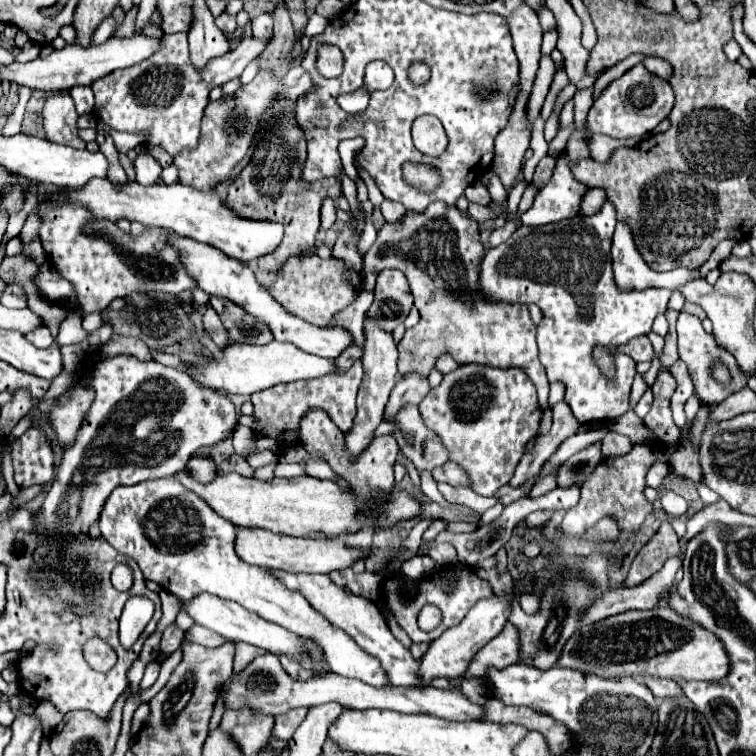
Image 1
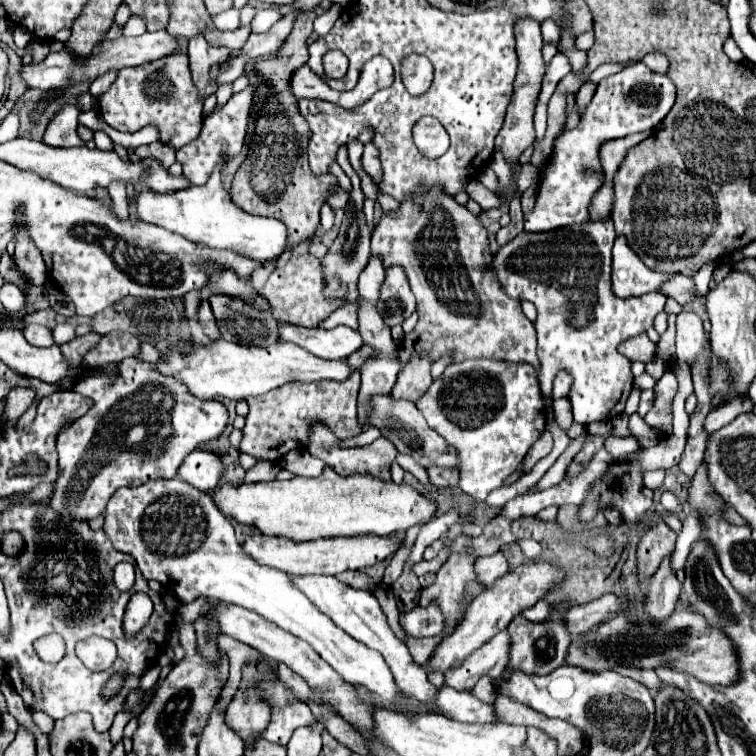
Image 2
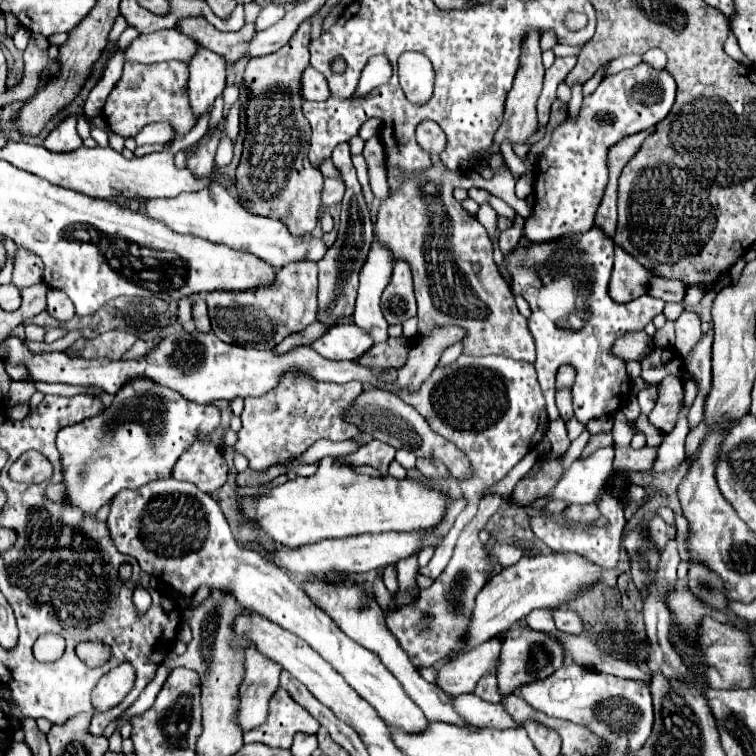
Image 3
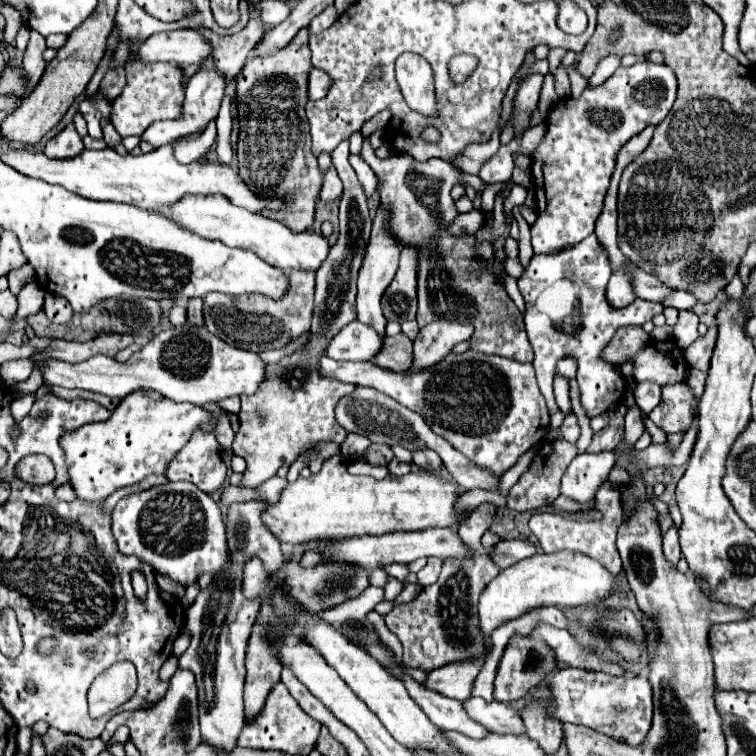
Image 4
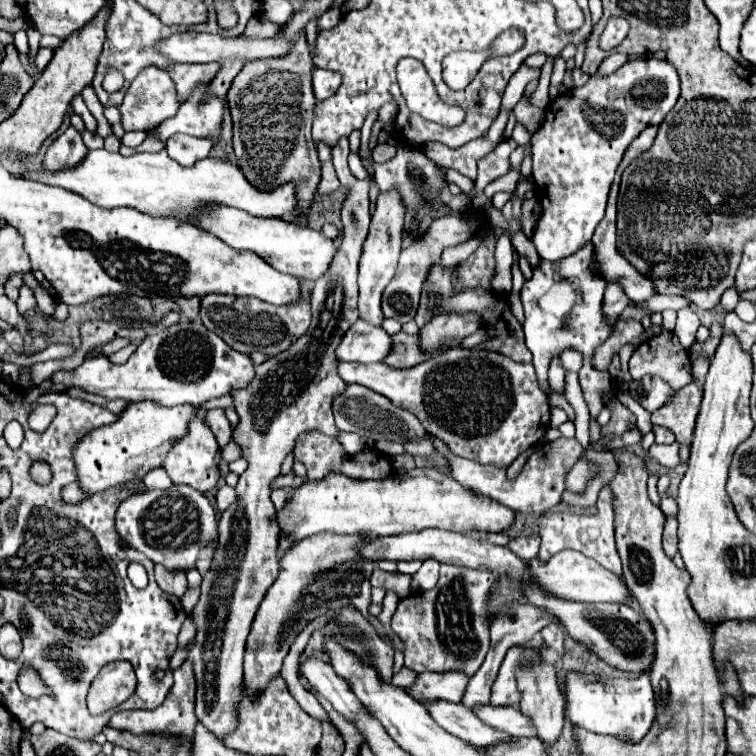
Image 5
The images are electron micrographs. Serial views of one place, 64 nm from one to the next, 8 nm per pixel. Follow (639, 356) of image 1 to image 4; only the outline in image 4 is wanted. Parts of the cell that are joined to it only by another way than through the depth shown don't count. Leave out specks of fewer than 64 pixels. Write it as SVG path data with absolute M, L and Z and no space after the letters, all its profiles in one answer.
M632 326L622 328L620 332L616 332L616 336L612 336L608 346L604 348L604 360L608 360L610 364L628 362L630 356L634 356L646 346L646 342L650 342L650 336L644 330L634 332Z

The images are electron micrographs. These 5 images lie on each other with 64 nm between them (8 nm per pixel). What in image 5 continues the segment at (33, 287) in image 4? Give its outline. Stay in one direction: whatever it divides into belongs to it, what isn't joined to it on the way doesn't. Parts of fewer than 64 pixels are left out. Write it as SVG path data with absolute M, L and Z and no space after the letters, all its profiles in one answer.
M23 285L19 290L19 297L16 304L21 315L24 315L28 310L32 310L32 308L36 306L36 300L34 300L34 292L32 292L32 289Z

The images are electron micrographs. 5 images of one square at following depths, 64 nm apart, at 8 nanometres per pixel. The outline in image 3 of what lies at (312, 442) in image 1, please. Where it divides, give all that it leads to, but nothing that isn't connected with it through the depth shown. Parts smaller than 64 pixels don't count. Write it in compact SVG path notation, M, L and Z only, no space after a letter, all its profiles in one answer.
M368 442L366 446L362 446L360 450L344 456L344 458L338 458L338 460L344 460L346 466L350 468L356 468L356 466L372 466L376 470L380 470L384 476L388 474L388 464L394 460L394 448L390 444L384 444L384 442Z

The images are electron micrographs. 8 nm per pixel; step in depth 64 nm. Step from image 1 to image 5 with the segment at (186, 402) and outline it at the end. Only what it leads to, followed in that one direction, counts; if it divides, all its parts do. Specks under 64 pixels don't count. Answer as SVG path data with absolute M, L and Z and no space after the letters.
M132 402L114 424L90 432L76 444L74 462L82 490L88 494L104 492L112 486L144 478L148 470L162 466L168 450L184 436L194 414L196 410L188 404L166 408L152 402Z

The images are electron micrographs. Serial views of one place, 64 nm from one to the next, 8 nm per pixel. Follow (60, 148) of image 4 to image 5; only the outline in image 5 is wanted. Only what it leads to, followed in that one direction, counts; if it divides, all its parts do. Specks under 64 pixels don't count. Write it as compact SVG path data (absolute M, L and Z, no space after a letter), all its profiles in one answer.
M70 126L48 146L48 152L44 158L44 170L56 172L64 168L74 168L76 164L80 164L80 160L84 160L86 154L88 154L88 148L84 146L80 132Z

